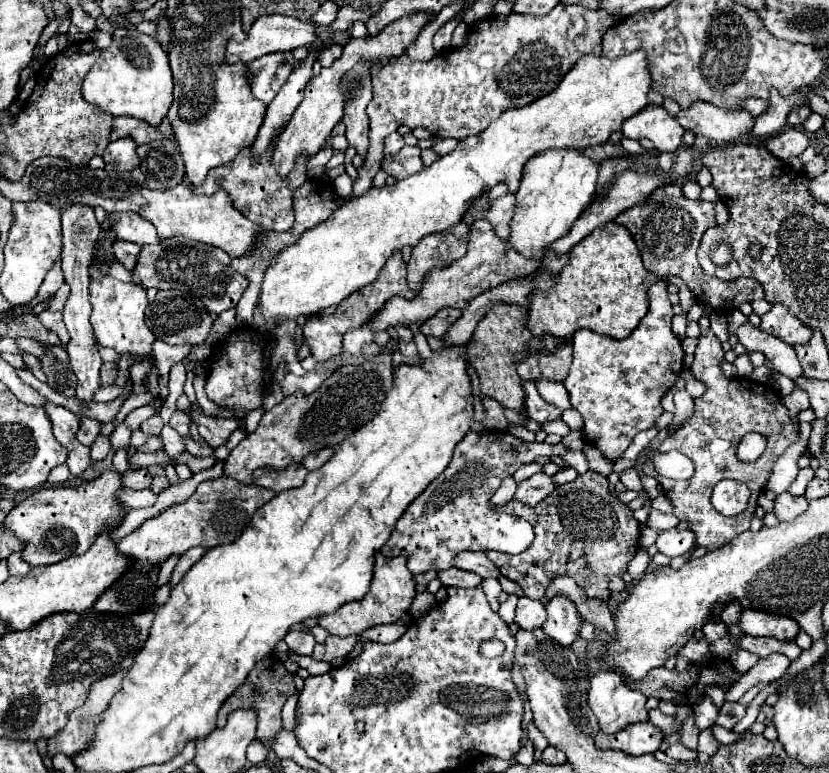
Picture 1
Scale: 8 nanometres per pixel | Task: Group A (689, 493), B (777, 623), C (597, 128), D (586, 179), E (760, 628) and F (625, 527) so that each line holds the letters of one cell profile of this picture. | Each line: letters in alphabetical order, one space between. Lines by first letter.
A
B E
C
D
F

